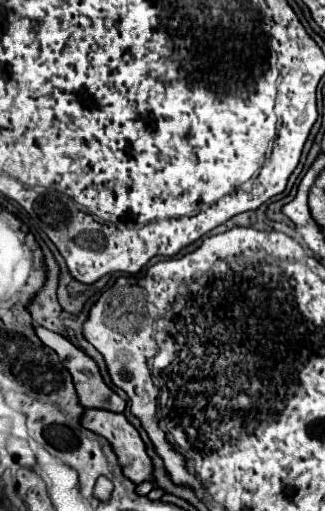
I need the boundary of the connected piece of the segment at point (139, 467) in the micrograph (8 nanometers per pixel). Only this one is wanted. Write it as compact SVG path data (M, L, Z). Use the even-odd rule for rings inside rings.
M87 409L83 427L97 435L103 435L115 449L123 473L137 485L149 481L155 485L153 461L147 455L147 447L137 429L125 419L123 413L111 413L107 409Z

